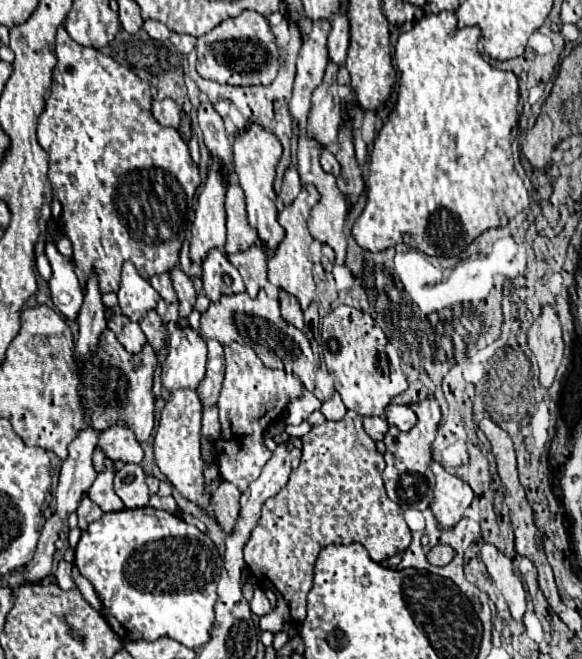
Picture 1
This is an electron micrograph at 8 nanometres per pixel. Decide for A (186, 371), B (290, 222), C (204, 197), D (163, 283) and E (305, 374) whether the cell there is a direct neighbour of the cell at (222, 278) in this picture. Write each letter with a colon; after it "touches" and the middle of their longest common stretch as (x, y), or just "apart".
A: apart
B: apart
C: touches (209, 253)
D: apart
E: touches (227, 295)

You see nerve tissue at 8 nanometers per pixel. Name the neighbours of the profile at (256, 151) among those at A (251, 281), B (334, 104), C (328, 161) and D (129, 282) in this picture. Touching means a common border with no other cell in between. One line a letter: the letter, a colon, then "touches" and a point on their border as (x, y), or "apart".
A: touches (263, 249)
B: apart
C: apart
D: apart

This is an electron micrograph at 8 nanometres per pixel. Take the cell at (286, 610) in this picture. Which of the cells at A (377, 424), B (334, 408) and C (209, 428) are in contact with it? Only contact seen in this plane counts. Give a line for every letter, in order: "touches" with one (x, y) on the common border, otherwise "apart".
A: touches (366, 431)
B: touches (340, 419)
C: apart

